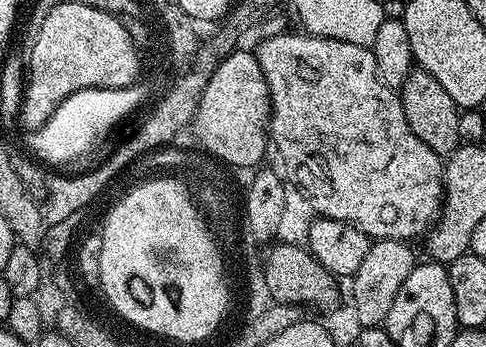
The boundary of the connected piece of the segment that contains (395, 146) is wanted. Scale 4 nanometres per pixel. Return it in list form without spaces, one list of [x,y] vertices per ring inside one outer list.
[[[298,33],[271,34],[253,50],[271,93],[269,138],[287,169],[286,177],[307,193],[316,215],[345,220],[372,240],[412,240],[426,235],[443,209],[444,159],[409,128],[403,102],[381,80],[371,49]]]

